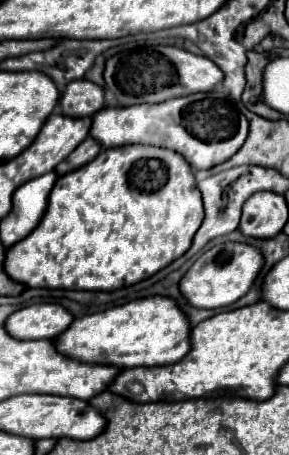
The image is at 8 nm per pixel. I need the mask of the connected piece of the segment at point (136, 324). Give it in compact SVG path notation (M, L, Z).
M149 296L129 304L109 308L91 316L75 318L71 326L53 342L67 358L87 364L105 364L115 368L167 366L179 362L189 352L189 320L171 298Z

